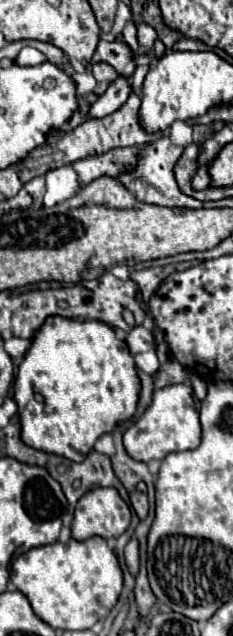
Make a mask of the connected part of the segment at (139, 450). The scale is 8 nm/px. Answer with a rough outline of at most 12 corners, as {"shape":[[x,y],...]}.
{"shape":[[189,384],[153,392],[123,434],[133,460],[163,460],[201,442]]}

